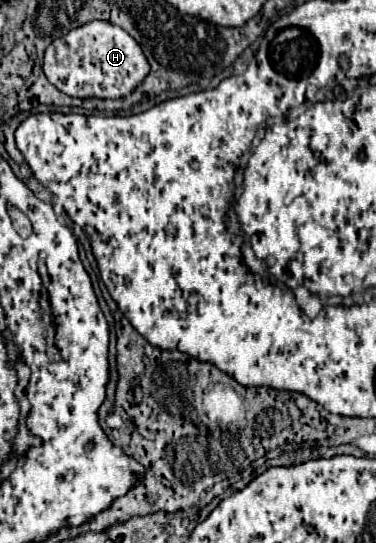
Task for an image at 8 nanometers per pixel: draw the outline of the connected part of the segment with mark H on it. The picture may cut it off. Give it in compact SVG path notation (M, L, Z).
M93 20L69 30L47 46L43 72L53 86L73 98L123 98L143 82L149 66L141 46L123 28L105 20Z

